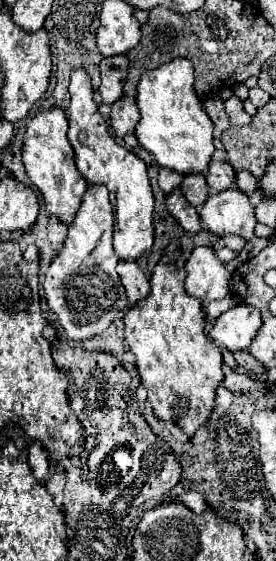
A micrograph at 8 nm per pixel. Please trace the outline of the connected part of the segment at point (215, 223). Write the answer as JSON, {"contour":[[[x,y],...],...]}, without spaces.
{"contour":[[[229,188],[209,196],[203,208],[199,208],[199,216],[207,230],[217,236],[237,234],[243,240],[251,240],[255,236],[255,210],[241,190]]]}

